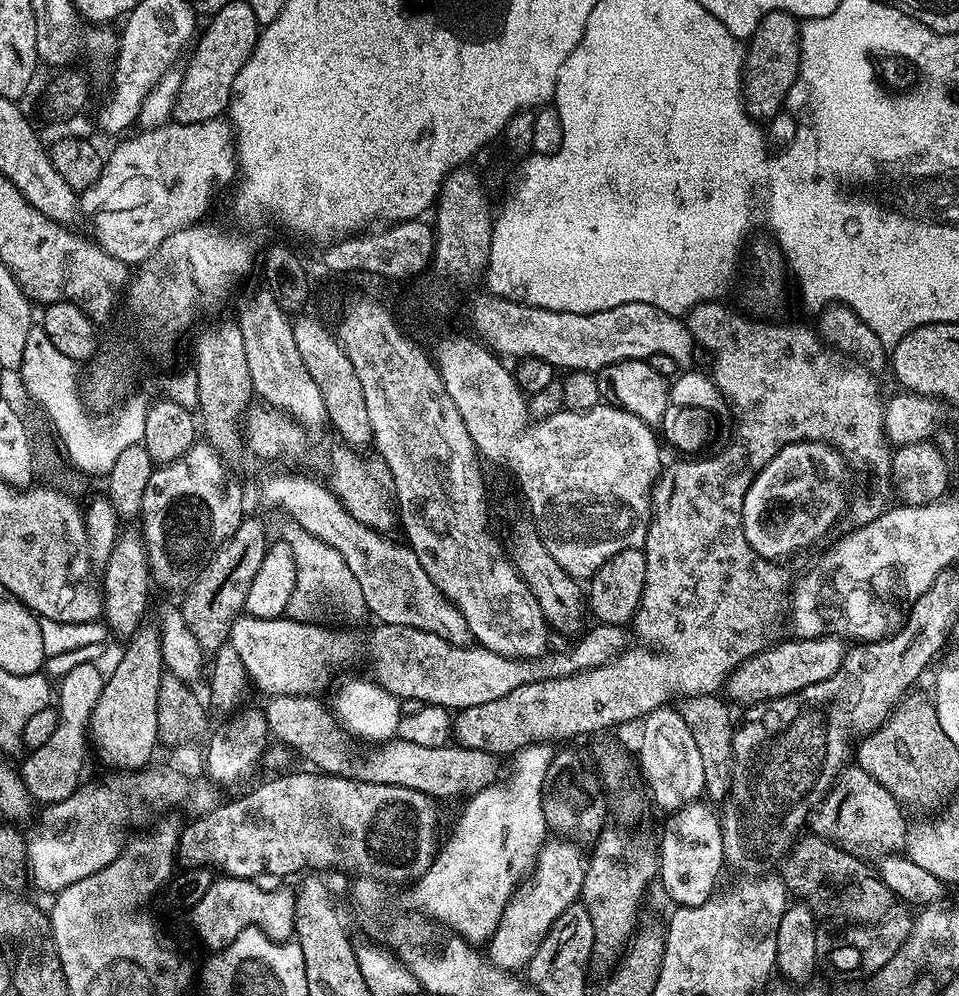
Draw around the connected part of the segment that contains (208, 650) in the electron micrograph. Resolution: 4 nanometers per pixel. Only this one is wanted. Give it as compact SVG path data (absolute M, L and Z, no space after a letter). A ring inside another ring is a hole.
M252 518L244 519L238 526L238 530L234 530L232 537L217 550L212 561L204 567L202 574L183 597L183 600L185 599L184 604L182 603L184 621L204 654L213 654L223 643L230 640L232 623L244 612L244 603L250 591L250 584L254 581L259 566L262 565L264 553L269 545L270 540L264 537L263 526L258 521L252 520Z

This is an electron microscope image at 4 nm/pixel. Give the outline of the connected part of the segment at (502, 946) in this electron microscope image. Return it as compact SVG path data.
M552 838L540 847L536 866L527 881L528 888L527 884L521 887L506 910L502 910L502 918L486 945L486 956L493 969L504 974L519 973L519 968L520 971L527 969L530 958L534 958L534 950L542 946L542 938L546 938L550 926L558 922L558 914L562 914L566 906L580 900L586 862L575 852L577 849L571 843L568 844Z

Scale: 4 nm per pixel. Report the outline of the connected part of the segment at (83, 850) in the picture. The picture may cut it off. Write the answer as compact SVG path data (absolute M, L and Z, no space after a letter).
M156 767L132 770L127 774L108 774L112 776L104 776L101 780L85 779L64 801L47 805L43 809L44 817L40 820L40 833L28 844L31 883L37 884L44 892L55 894L66 890L66 886L74 886L74 882L82 882L82 878L90 878L90 874L98 874L98 870L110 866L110 862L114 862L114 858L124 851L124 831L127 828L140 828L150 823L159 808L176 808L186 803L192 796L187 778L172 768Z

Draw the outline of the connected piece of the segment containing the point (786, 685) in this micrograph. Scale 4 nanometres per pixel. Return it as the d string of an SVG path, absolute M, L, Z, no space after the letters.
M819 636L812 638L792 638L790 642L782 642L776 648L761 649L755 655L737 665L727 675L724 692L736 702L750 706L774 697L797 692L816 682L825 681L837 673L840 661L840 644L837 636Z

